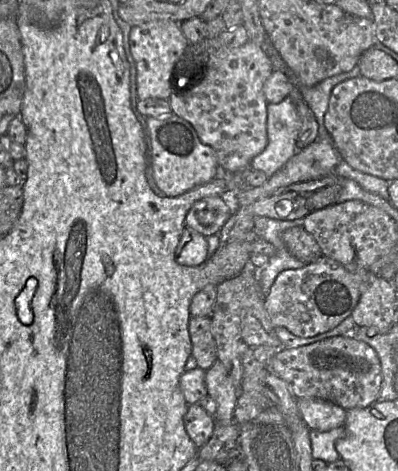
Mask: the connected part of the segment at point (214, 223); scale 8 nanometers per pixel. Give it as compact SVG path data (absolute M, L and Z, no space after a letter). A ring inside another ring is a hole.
M221 196L205 197L189 209L185 226L208 237L219 233L231 214L231 209Z

